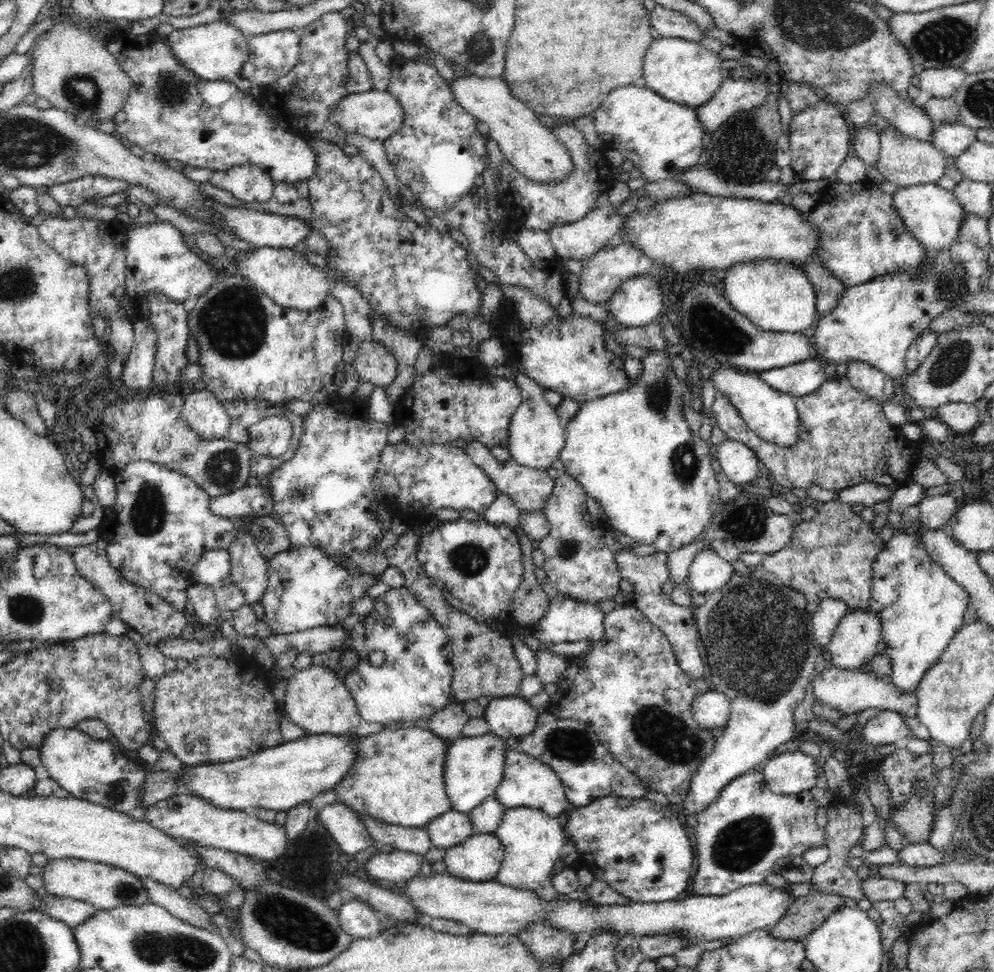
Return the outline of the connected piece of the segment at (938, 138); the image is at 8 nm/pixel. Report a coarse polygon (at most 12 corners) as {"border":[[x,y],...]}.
{"border":[[960,120],[934,123],[938,150],[960,156],[977,139]]}

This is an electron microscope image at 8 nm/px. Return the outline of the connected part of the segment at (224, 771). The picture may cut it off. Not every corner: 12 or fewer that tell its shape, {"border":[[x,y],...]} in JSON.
{"border":[[305,735],[184,772],[213,808],[288,810],[334,790],[356,735]]}

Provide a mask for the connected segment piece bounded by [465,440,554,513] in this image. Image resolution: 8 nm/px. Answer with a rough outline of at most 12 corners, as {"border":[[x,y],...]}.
{"border":[[477,440],[465,452],[520,512],[543,510],[554,488],[546,470],[498,461]]}

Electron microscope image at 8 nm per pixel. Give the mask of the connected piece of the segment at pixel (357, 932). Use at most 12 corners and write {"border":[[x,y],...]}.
{"border":[[345,897],[338,908],[342,930],[354,940],[381,934],[367,902]]}

